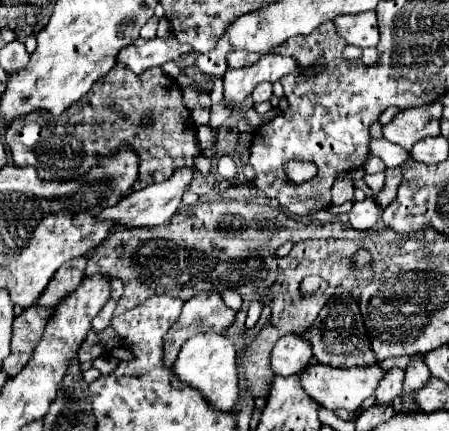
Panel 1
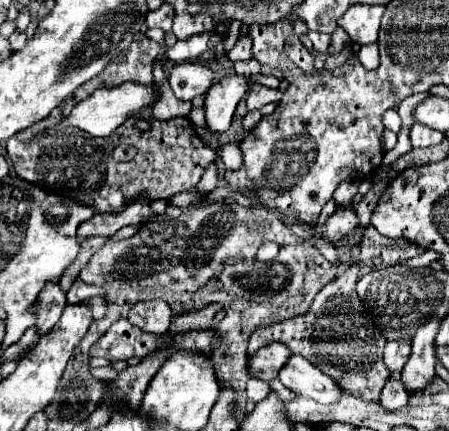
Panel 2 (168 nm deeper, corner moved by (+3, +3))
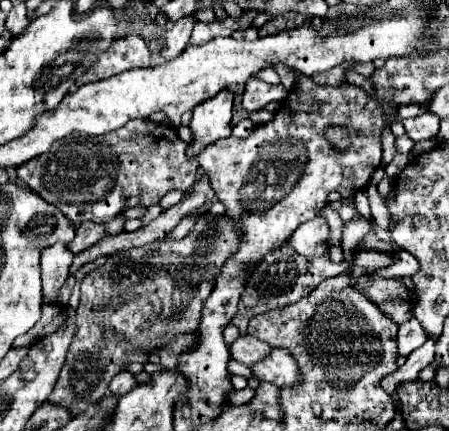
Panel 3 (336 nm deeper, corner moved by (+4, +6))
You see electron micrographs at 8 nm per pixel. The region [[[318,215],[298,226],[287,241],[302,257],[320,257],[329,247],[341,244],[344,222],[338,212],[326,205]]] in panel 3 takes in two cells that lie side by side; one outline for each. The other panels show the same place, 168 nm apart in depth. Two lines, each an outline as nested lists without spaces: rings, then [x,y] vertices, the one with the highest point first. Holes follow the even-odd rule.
[[[328,205],[322,207],[318,211],[320,217],[326,218],[326,223],[330,227],[330,238],[328,241],[328,247],[333,245],[340,245],[342,233],[344,231],[344,222],[340,218],[338,212],[333,210]]]
[[[315,217],[298,226],[287,243],[302,257],[320,257],[327,254],[330,227],[326,218]]]

